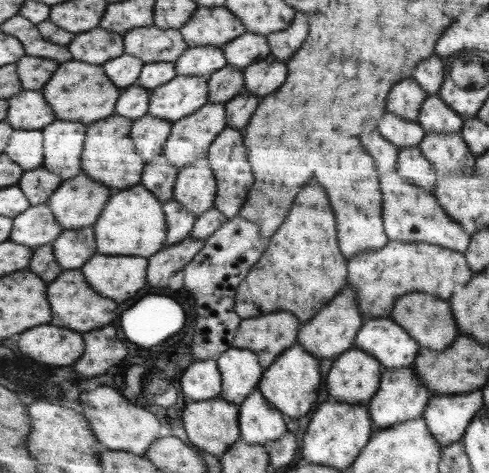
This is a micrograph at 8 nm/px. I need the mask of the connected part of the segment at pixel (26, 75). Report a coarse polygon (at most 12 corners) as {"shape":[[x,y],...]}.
{"shape":[[26,53],[16,62],[26,90],[48,85],[61,63]]}

